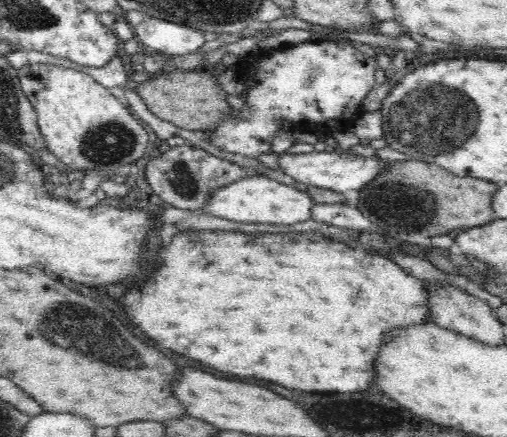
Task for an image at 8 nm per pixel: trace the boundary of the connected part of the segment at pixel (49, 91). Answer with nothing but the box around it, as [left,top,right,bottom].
[19,63,149,173]

